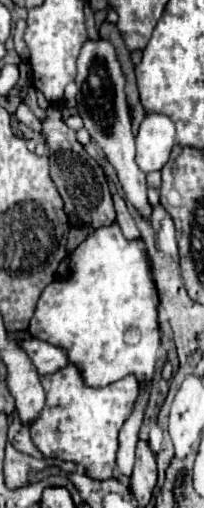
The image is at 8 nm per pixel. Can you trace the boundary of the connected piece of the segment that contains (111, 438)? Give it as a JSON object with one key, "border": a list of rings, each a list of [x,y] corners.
{"border":[[[70,363],[62,371],[44,375],[40,381],[46,393],[46,405],[30,425],[34,445],[46,459],[74,461],[86,467],[86,473],[94,479],[102,481],[112,477],[118,451],[118,431],[128,419],[138,395],[138,381],[134,375],[128,375],[102,389],[92,389],[82,383],[78,369]]]}

